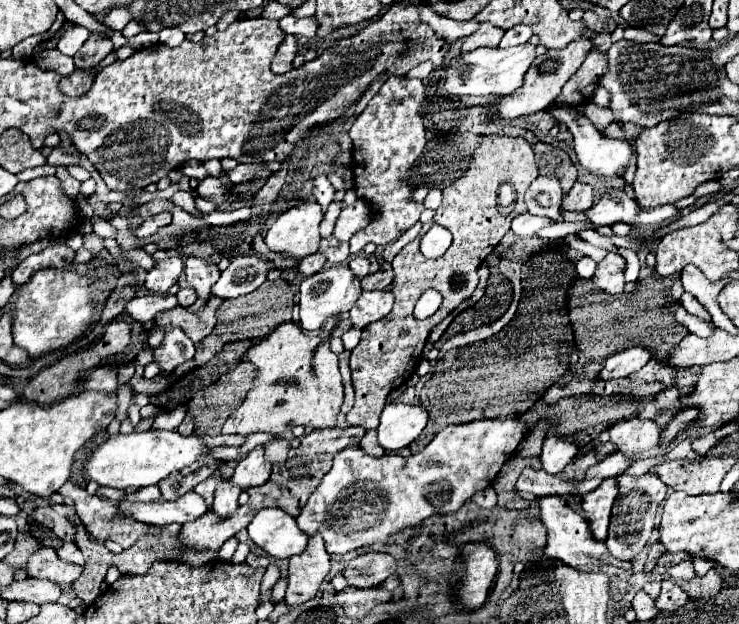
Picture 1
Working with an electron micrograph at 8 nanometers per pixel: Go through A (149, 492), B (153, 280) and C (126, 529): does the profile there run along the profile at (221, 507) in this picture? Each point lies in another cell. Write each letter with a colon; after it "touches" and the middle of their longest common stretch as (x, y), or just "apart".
A: apart
B: apart
C: apart

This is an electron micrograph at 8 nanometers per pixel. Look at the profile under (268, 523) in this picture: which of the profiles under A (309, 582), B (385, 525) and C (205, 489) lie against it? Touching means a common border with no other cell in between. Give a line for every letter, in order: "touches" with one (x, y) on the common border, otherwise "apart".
A: touches (302, 551)
B: touches (301, 529)
C: apart

